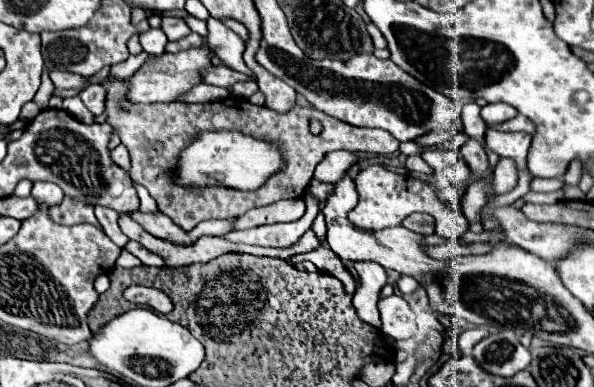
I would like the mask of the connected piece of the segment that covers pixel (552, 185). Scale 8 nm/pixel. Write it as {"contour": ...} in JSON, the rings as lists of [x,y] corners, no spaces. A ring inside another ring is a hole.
{"contour":[[[532,179],[530,183],[530,191],[538,191],[538,193],[550,193],[550,191],[558,191],[562,187],[560,179]]]}

